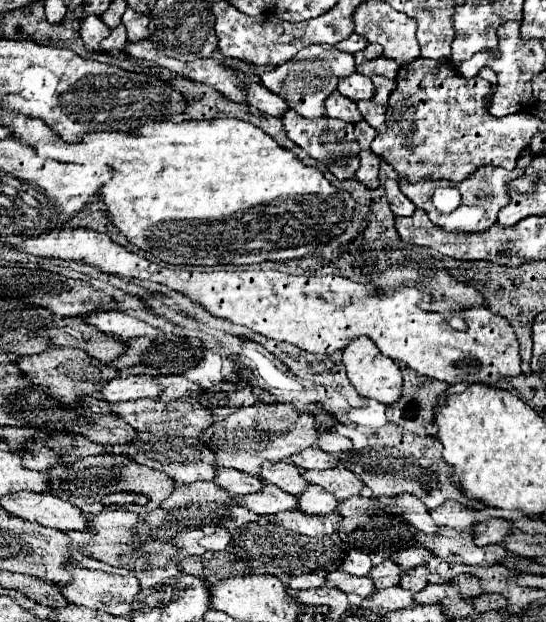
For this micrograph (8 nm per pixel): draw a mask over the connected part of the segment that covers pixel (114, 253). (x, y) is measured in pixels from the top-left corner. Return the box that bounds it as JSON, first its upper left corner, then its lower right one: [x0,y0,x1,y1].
[17,229,523,385]

